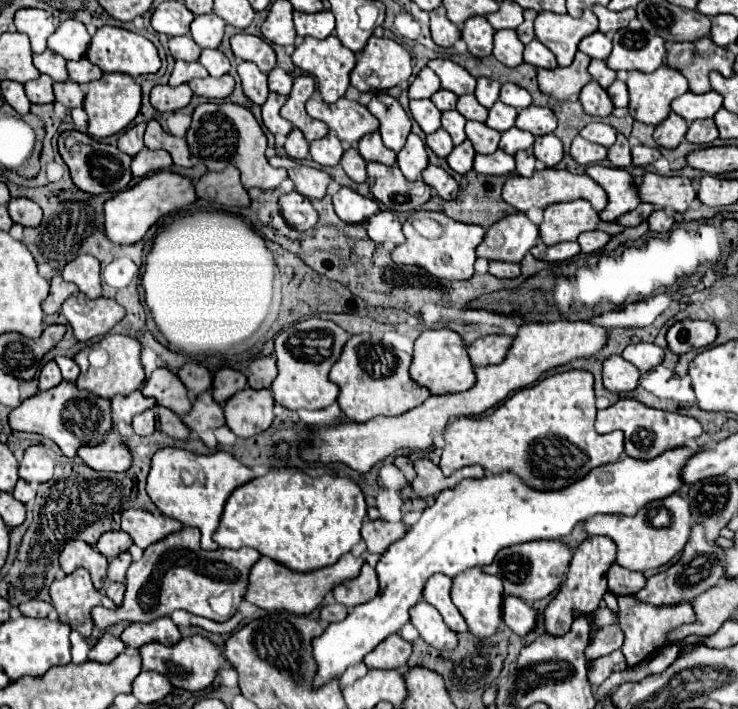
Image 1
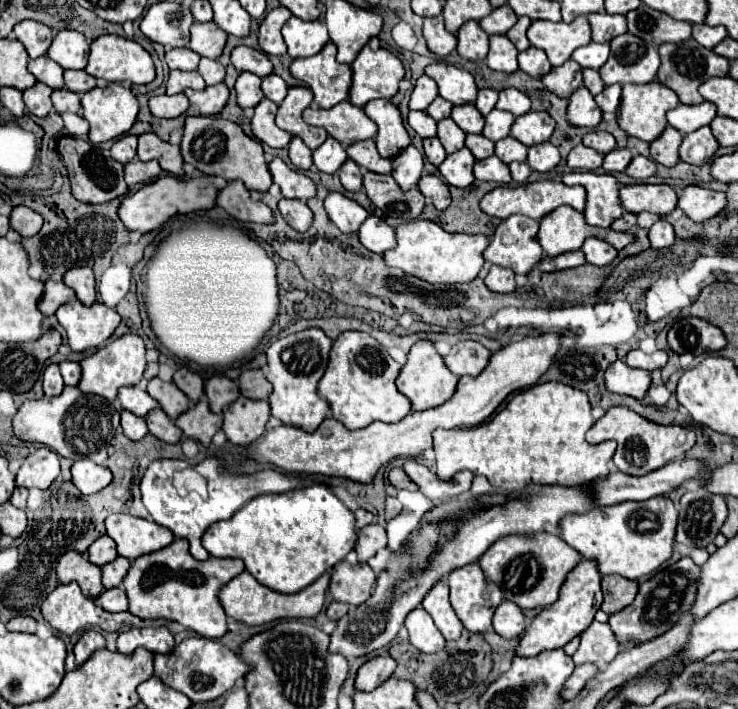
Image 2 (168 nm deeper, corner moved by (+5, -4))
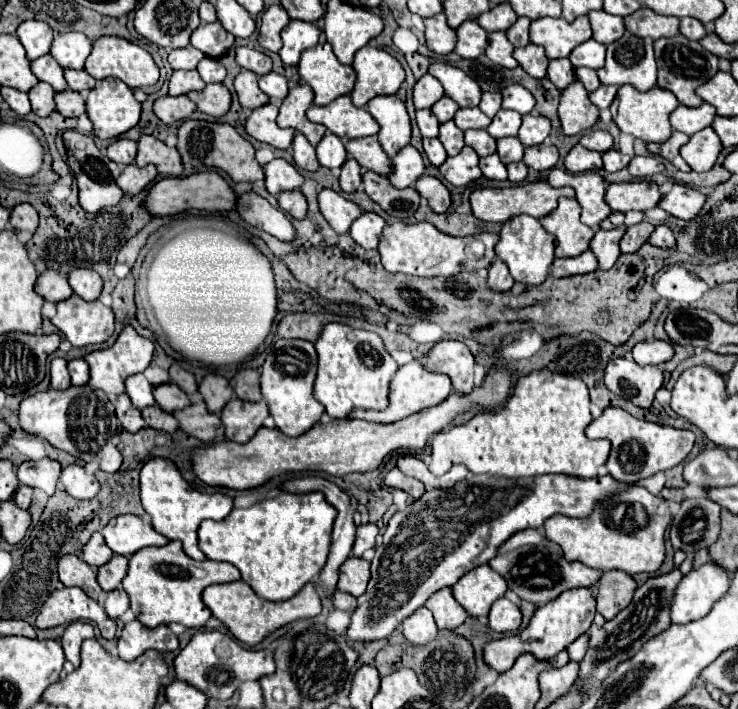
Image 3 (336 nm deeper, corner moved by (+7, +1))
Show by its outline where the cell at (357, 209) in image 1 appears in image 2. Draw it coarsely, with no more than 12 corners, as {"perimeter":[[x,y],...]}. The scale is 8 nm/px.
{"perimeter":[[342,193],[324,199],[330,221],[342,233],[356,233],[366,209]]}

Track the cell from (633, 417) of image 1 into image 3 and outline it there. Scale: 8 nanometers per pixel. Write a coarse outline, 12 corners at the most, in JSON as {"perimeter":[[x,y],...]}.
{"perimeter":[[606,408],[590,440],[608,438],[608,474],[642,482],[690,454],[694,432]]}

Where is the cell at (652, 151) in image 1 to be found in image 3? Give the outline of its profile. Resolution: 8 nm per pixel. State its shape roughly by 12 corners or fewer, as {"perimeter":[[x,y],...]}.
{"perimeter":[[634,156],[628,172],[634,178],[664,172],[658,156]]}

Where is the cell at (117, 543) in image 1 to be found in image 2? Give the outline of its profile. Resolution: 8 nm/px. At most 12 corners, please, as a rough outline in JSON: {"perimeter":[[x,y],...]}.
{"perimeter":[[98,537],[88,549],[88,561],[98,567],[118,557],[114,541]]}

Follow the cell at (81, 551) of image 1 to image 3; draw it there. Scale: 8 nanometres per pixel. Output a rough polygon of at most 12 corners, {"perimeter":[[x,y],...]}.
{"perimeter":[[66,554],[58,562],[64,586],[78,586],[98,598],[102,588],[96,570],[80,556]]}

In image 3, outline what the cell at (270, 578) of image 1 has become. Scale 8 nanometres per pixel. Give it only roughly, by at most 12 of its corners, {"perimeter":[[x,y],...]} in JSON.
{"perimeter":[[244,580],[212,584],[204,604],[244,644],[320,614],[306,584],[284,602],[260,598]]}

